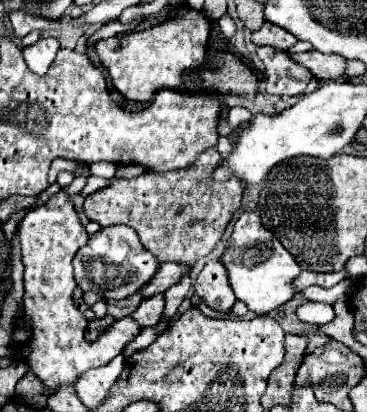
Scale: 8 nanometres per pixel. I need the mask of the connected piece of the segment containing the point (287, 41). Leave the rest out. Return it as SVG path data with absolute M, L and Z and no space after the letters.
M264 22L260 30L252 32L252 38L250 38L256 46L272 46L276 50L290 50L298 38L292 38L292 34L288 34L284 28L280 26L272 26L270 22Z

